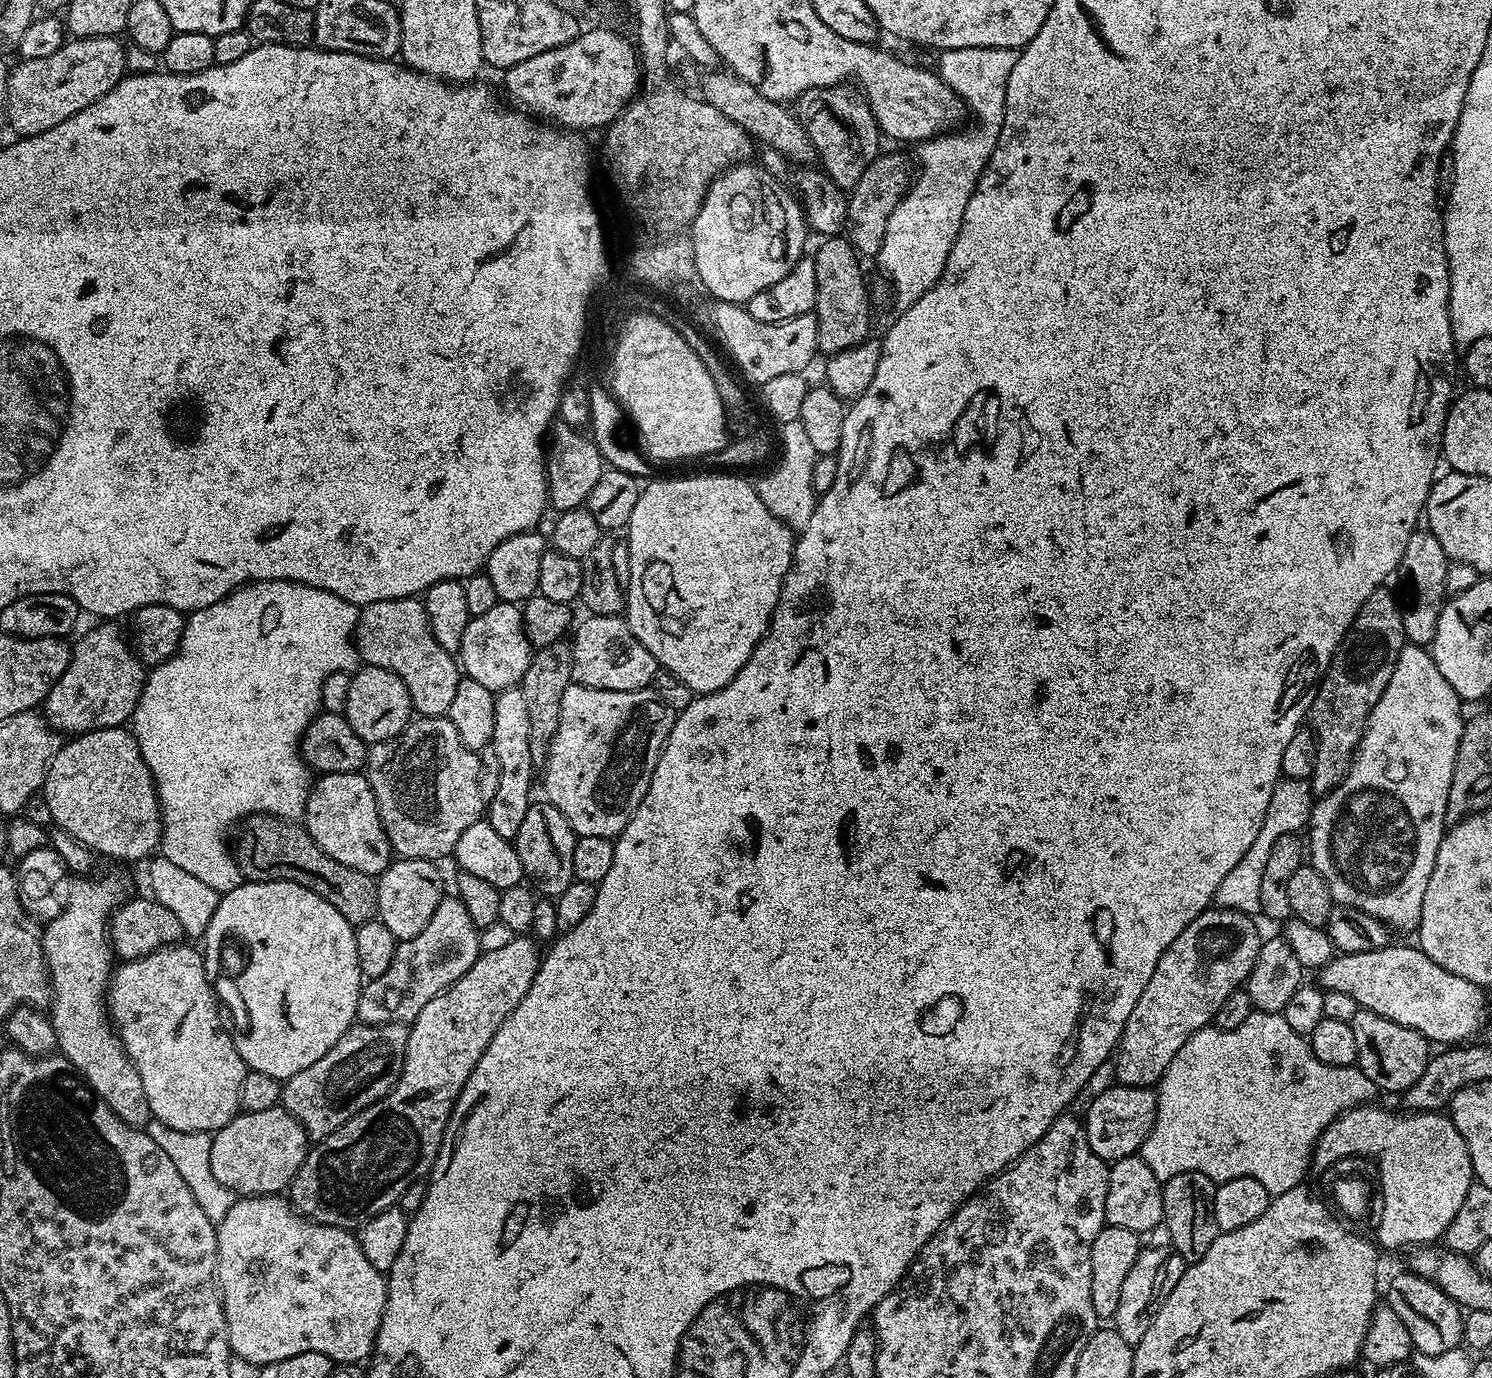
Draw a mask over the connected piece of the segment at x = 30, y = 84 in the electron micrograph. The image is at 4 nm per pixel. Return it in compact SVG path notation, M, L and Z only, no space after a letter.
M81 36L69 39L54 54L46 58L20 60L17 68L13 67L8 73L8 123L9 129L16 131L17 137L37 136L54 126L58 122L66 122L74 114L86 110L98 98L102 98L118 82L124 79L128 72L125 45L114 36Z

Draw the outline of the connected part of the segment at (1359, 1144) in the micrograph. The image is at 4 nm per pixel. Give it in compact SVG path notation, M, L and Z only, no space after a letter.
M1365 1102L1349 1108L1337 1120L1330 1122L1314 1145L1311 1163L1315 1167L1317 1164L1320 1168L1328 1168L1339 1156L1373 1156L1380 1171L1380 1200L1384 1203L1380 1208L1380 1225L1375 1236L1379 1247L1415 1250L1421 1246L1435 1245L1450 1222L1454 1222L1454 1214L1458 1214L1462 1202L1466 1202L1466 1194L1472 1189L1474 1177L1470 1150L1466 1150L1462 1134L1458 1134L1454 1122L1443 1111L1412 1112L1399 1116L1396 1112L1372 1106Z

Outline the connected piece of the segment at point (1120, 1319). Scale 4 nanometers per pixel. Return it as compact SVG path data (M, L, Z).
M1145 1247L1138 1254L1134 1266L1130 1266L1130 1274L1126 1274L1126 1282L1122 1282L1122 1298L1118 1298L1118 1310L1114 1317L1114 1327L1122 1338L1130 1345L1142 1342L1146 1330L1150 1330L1150 1322L1154 1314L1162 1306L1162 1302L1178 1286L1178 1278L1182 1278L1186 1262L1171 1247Z

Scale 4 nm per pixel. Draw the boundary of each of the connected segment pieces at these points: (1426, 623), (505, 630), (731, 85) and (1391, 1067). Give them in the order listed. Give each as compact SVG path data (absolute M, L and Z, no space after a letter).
M1427 530L1413 532L1410 542L1406 542L1406 554L1402 554L1399 575L1404 575L1404 600L1402 596L1402 626L1404 639L1409 644L1431 645L1438 630L1438 614L1444 608L1448 587L1446 570L1449 566L1446 550L1438 543L1438 538Z
M498 603L486 610L486 614L478 614L469 619L466 626L466 634L462 634L462 646L458 653L458 664L463 675L467 679L486 686L493 694L502 691L503 688L515 688L519 685L520 679L526 674L526 670L532 661L534 649L528 643L524 633L524 613L515 604Z
M712 70L701 71L704 73L700 76L700 91L698 91L706 103L720 110L722 114L726 114L734 122L741 124L757 141L762 140L763 145L780 152L788 160L808 162L811 161L808 159L813 159L814 149L804 125L793 113L791 116L784 109L787 107L783 103L766 98L754 86L750 86L750 82L741 80L740 77L731 75L727 71L724 71L725 73L708 71Z
M1357 1007L1351 1025L1354 1043L1358 1045L1355 1067L1366 1074L1381 1093L1403 1094L1421 1078L1430 1059L1430 1041L1421 1032L1410 1030L1410 1026L1398 1026L1398 1022L1390 1022L1390 1018L1382 1018L1382 1014L1374 1014L1362 1007Z

